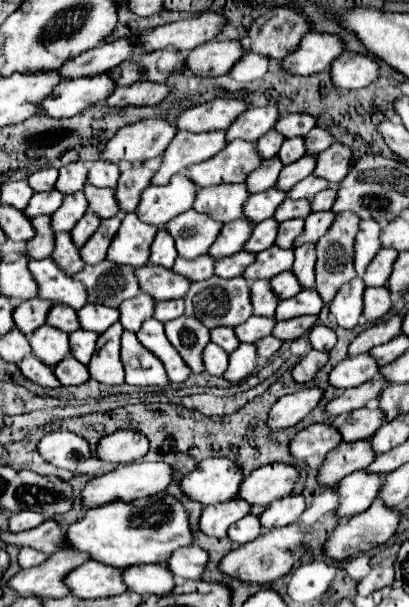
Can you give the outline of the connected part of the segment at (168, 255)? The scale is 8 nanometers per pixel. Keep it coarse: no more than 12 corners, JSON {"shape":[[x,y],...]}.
{"shape":[[164,227],[152,243],[150,263],[172,269],[178,251]]}

